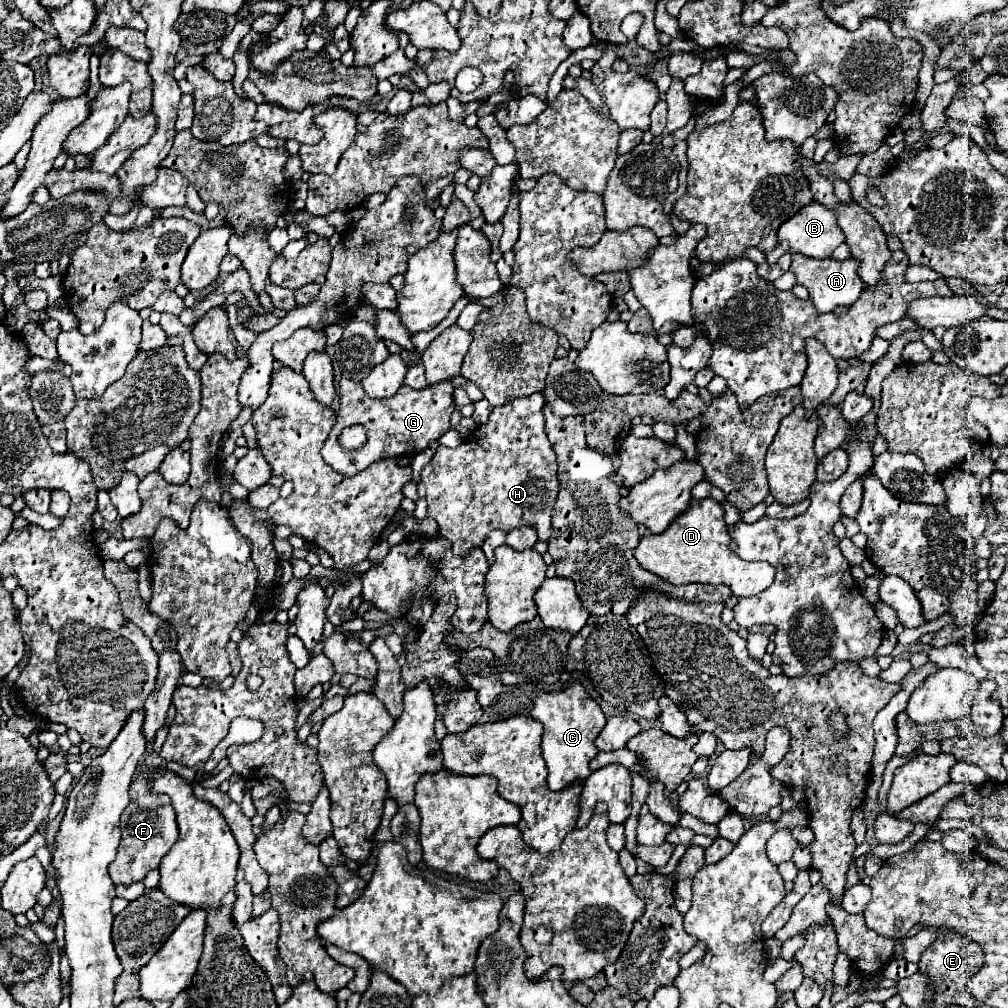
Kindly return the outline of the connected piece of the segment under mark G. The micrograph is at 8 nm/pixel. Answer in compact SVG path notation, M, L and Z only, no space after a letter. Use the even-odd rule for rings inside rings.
M341 379L339 397L341 397L341 409L337 411L337 423L333 431L329 433L329 439L325 441L325 447L321 449L323 459L341 475L357 475L365 471L371 463L385 459L385 457L413 457L427 449L427 445L435 439L439 439L443 433L451 429L451 413L455 409L453 403L453 383L443 381L437 385L429 385L425 389L411 389L401 387L397 395L389 399L371 399L363 391L361 383L351 379ZM351 425L363 425L367 431L367 443L359 449L347 451L339 445L339 435L345 427Z

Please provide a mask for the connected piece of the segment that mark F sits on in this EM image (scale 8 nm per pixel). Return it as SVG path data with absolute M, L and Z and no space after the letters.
M155 771L141 773L131 783L131 803L121 815L121 833L123 833L121 845L117 849L115 861L109 865L109 875L115 885L119 885L119 883L131 885L135 881L143 881L147 871L159 867L161 859L169 853L169 849L173 847L173 843L179 837L171 799L167 795L151 793L151 789L149 789L153 775L155 775Z

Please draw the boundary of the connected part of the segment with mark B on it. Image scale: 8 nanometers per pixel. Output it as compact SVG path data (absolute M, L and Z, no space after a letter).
M821 203L803 207L797 215L779 227L779 241L789 241L793 253L813 259L829 259L831 253L845 241L837 227L837 217Z

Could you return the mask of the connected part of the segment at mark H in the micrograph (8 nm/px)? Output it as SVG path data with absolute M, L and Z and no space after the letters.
M543 393L513 399L495 407L489 421L477 427L457 447L439 447L433 459L423 467L421 479L427 487L429 517L437 519L439 535L449 539L453 551L461 557L481 547L493 529L513 531L517 527L535 527L541 541L551 539L551 513L559 493L557 459L547 443Z

